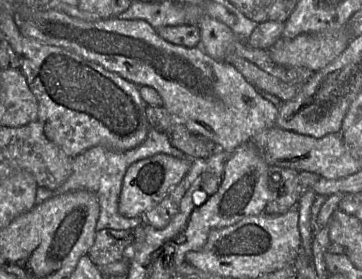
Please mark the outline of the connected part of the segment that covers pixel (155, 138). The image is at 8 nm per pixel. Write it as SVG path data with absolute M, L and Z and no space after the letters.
M150 128L146 139L140 145L126 151L111 150L102 146L91 147L73 158L72 172L61 186L56 189L37 187L35 205L57 195L80 190L89 191L96 195L100 207L99 217L95 226L96 232L105 228L133 230L135 227L144 223L144 217L140 215L128 218L121 215L118 211L124 174L133 163L160 153L181 159L188 158L184 152L171 145L170 137L167 134L153 128Z

